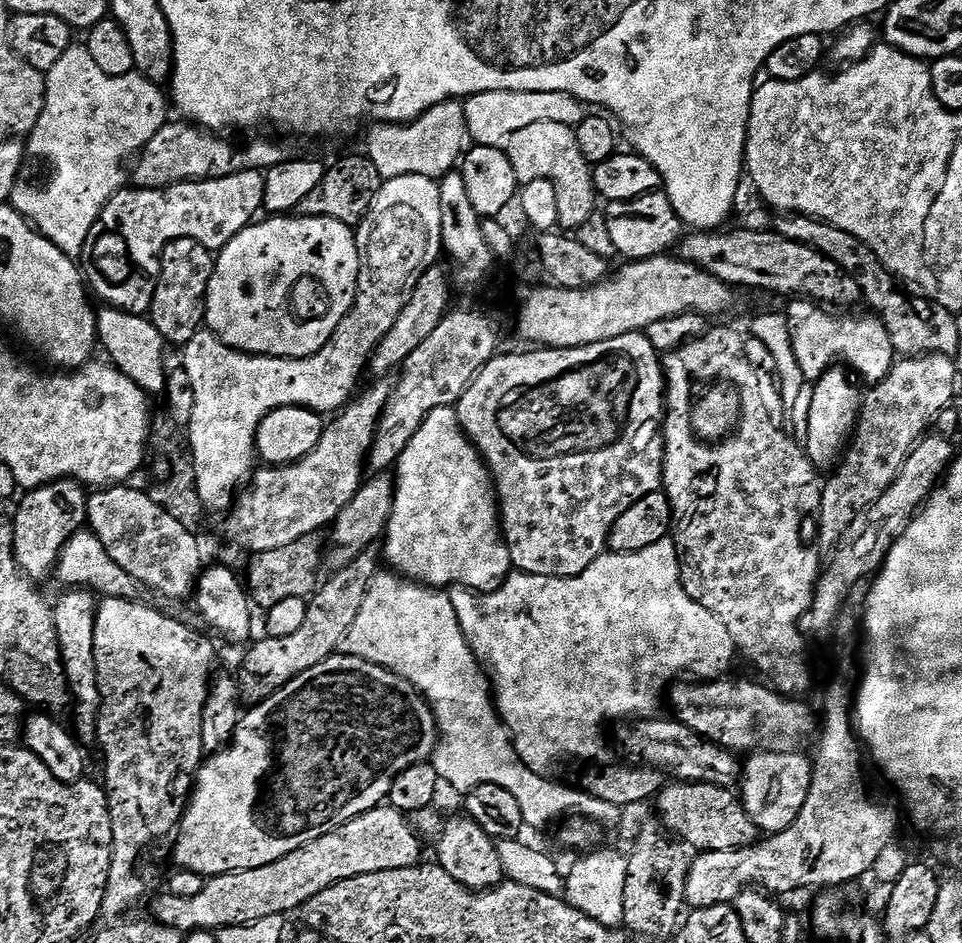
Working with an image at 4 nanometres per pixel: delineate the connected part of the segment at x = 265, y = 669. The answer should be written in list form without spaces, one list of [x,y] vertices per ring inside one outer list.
[[[373,546],[362,550],[358,558],[350,561],[345,568],[335,569],[331,573],[332,577],[329,580],[327,577],[316,589],[308,600],[306,619],[295,634],[289,634],[287,638],[265,635],[264,640],[257,639],[247,649],[249,652],[245,654],[244,665],[238,673],[240,698],[245,705],[261,704],[266,698],[282,690],[282,686],[298,678],[298,674],[306,674],[306,670],[326,662],[326,658],[341,651],[346,634],[350,626],[354,626],[354,618],[358,618],[358,610],[362,610],[362,602],[366,598],[370,582],[381,564],[382,552],[379,547]]]

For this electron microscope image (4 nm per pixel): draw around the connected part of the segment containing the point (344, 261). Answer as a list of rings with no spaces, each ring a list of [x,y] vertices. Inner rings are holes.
[[[276,214],[271,217],[271,220],[272,224],[260,224],[261,222],[249,224],[248,231],[240,233],[229,247],[223,249],[222,254],[215,257],[206,301],[206,324],[209,329],[215,331],[222,343],[237,348],[239,352],[250,352],[257,356],[283,356],[285,360],[301,360],[322,350],[322,346],[326,346],[328,338],[342,322],[344,313],[352,309],[354,289],[362,263],[362,252],[359,247],[352,248],[354,236],[351,231],[346,230],[345,225],[329,222],[324,216]]]

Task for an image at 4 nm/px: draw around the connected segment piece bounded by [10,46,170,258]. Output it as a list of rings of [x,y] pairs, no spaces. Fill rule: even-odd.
[[[73,46],[66,50],[66,54],[62,54],[62,58],[58,58],[58,62],[54,62],[54,66],[46,73],[46,96],[44,98],[44,109],[42,114],[38,114],[38,122],[34,126],[34,130],[27,137],[26,152],[29,157],[41,156],[42,159],[48,160],[48,164],[52,167],[52,173],[48,176],[45,184],[35,184],[28,178],[21,178],[14,186],[12,191],[12,199],[10,201],[12,209],[20,216],[23,216],[36,231],[42,233],[50,242],[54,242],[54,246],[58,246],[58,250],[62,250],[62,254],[78,258],[82,254],[82,250],[86,246],[86,238],[90,238],[90,230],[94,226],[94,222],[98,222],[98,218],[102,214],[102,210],[106,206],[106,202],[110,202],[110,198],[126,184],[126,168],[124,172],[124,159],[135,157],[146,146],[146,142],[150,142],[150,138],[154,138],[154,134],[163,124],[169,123],[168,108],[170,112],[170,100],[166,95],[165,89],[159,84],[150,82],[141,76],[139,72],[133,70],[130,74],[122,74],[121,76],[111,76],[105,74],[101,68],[94,63],[94,58],[90,58],[90,50],[86,46]]]

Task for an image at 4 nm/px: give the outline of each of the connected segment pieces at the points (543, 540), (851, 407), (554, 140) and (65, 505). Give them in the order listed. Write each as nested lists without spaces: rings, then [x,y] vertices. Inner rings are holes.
[[[627,332],[618,338],[610,338],[602,342],[594,342],[577,348],[537,347],[532,352],[512,352],[509,356],[497,354],[462,394],[460,401],[454,406],[460,425],[469,440],[476,445],[477,452],[484,457],[488,471],[492,473],[500,522],[504,533],[504,541],[508,544],[512,567],[517,572],[525,572],[531,576],[553,576],[554,578],[570,578],[582,574],[590,562],[604,555],[608,548],[608,535],[626,510],[634,506],[646,494],[659,492],[664,479],[664,414],[666,411],[666,385],[664,382],[664,365],[661,353],[657,352],[644,332]]]
[[[833,366],[822,374],[820,380],[813,383],[808,432],[802,437],[802,444],[817,470],[835,469],[856,431],[862,392],[852,385],[851,379],[853,377],[843,367]]]
[[[534,122],[508,136],[506,151],[521,185],[535,180],[552,183],[554,194],[558,194],[558,225],[561,229],[580,228],[590,214],[598,211],[596,187],[592,181],[593,165],[588,164],[586,158],[582,158],[582,150],[578,150],[575,128],[562,122]]]
[[[55,480],[41,488],[25,491],[12,516],[14,554],[20,571],[33,582],[41,582],[56,571],[60,552],[75,532],[88,523],[88,497],[85,485],[78,480]]]

